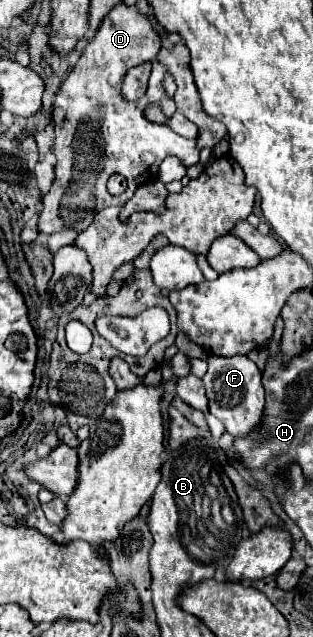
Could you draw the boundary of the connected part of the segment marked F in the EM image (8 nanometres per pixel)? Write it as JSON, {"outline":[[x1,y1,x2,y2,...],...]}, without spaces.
{"outline":[[211,356,207,362,209,370,203,376,203,384,209,398,209,412,225,424,225,430,231,436,245,438,263,420,265,390,261,384,261,372,247,356,231,356,231,358]]}

